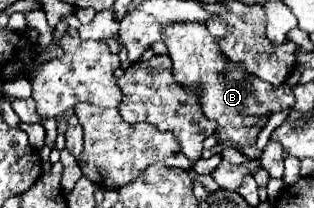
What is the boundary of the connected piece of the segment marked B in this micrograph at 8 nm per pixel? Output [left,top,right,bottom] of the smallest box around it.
[164,22,294,148]

